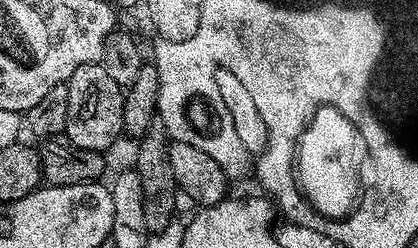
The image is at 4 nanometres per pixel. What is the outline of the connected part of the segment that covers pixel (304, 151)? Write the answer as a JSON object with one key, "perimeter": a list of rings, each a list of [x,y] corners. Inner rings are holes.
{"perimeter":[[[333,106],[316,109],[306,120],[300,135],[296,162],[297,182],[304,179],[304,163],[312,159],[312,179],[332,179],[332,183],[312,183],[312,187],[303,187],[305,200],[325,217],[331,216],[332,207],[336,207],[335,218],[346,221],[346,217],[354,213],[354,191],[358,185],[362,185],[363,168],[360,169],[360,175],[344,175],[344,171],[352,171],[352,167],[362,165],[365,157],[366,141],[348,117]],[[344,179],[352,179],[352,183],[344,183]]]}

